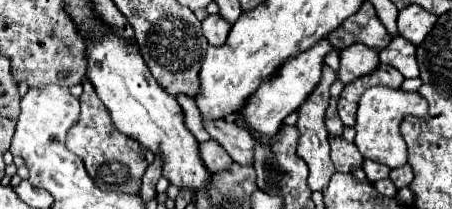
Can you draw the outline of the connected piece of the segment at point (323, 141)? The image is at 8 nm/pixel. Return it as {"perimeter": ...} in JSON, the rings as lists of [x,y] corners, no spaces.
{"perimeter":[[[323,65],[323,75],[321,75],[321,81],[319,85],[315,87],[315,91],[305,99],[305,103],[297,109],[297,115],[299,115],[299,121],[297,121],[297,129],[301,131],[301,139],[299,139],[299,147],[297,147],[297,153],[299,157],[305,159],[305,163],[309,165],[309,187],[313,191],[321,191],[327,187],[331,175],[335,173],[335,167],[329,159],[329,133],[325,129],[325,111],[327,111],[327,105],[329,105],[329,87],[331,83],[337,79],[335,71],[329,67],[329,65]]]}

